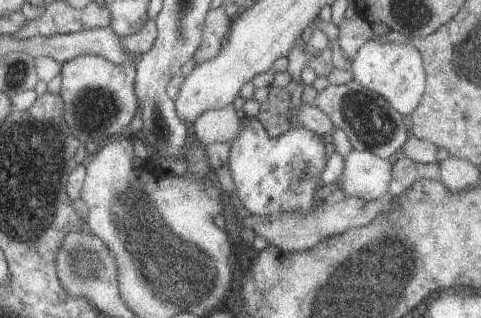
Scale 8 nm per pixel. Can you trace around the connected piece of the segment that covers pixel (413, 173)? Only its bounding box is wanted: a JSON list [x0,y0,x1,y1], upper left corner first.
[386,157,438,198]

